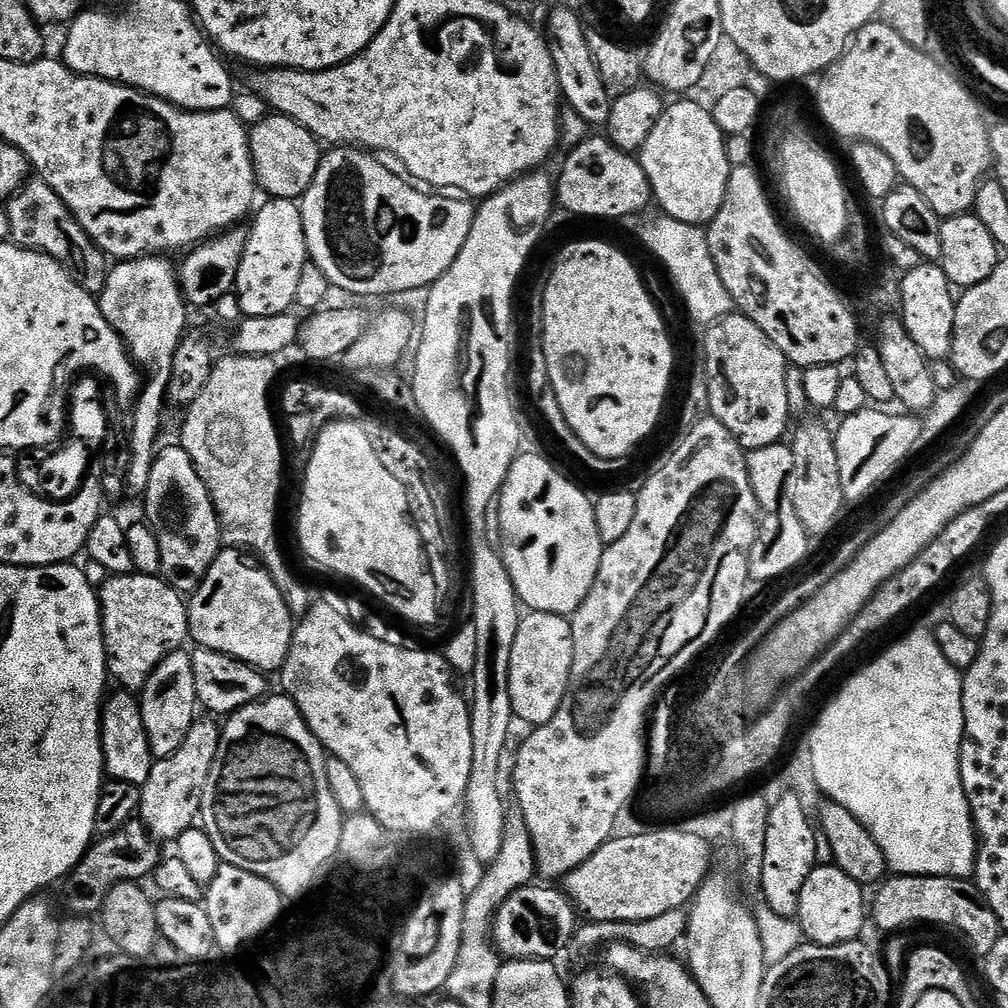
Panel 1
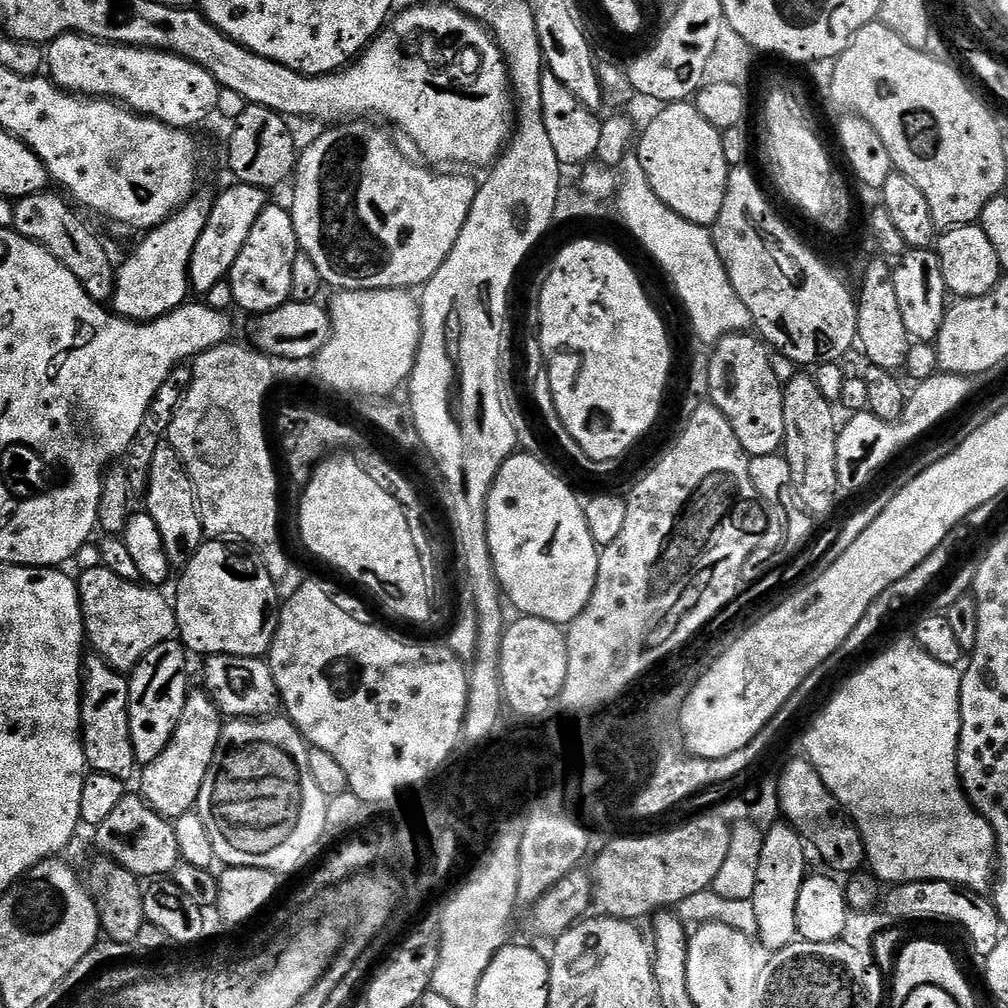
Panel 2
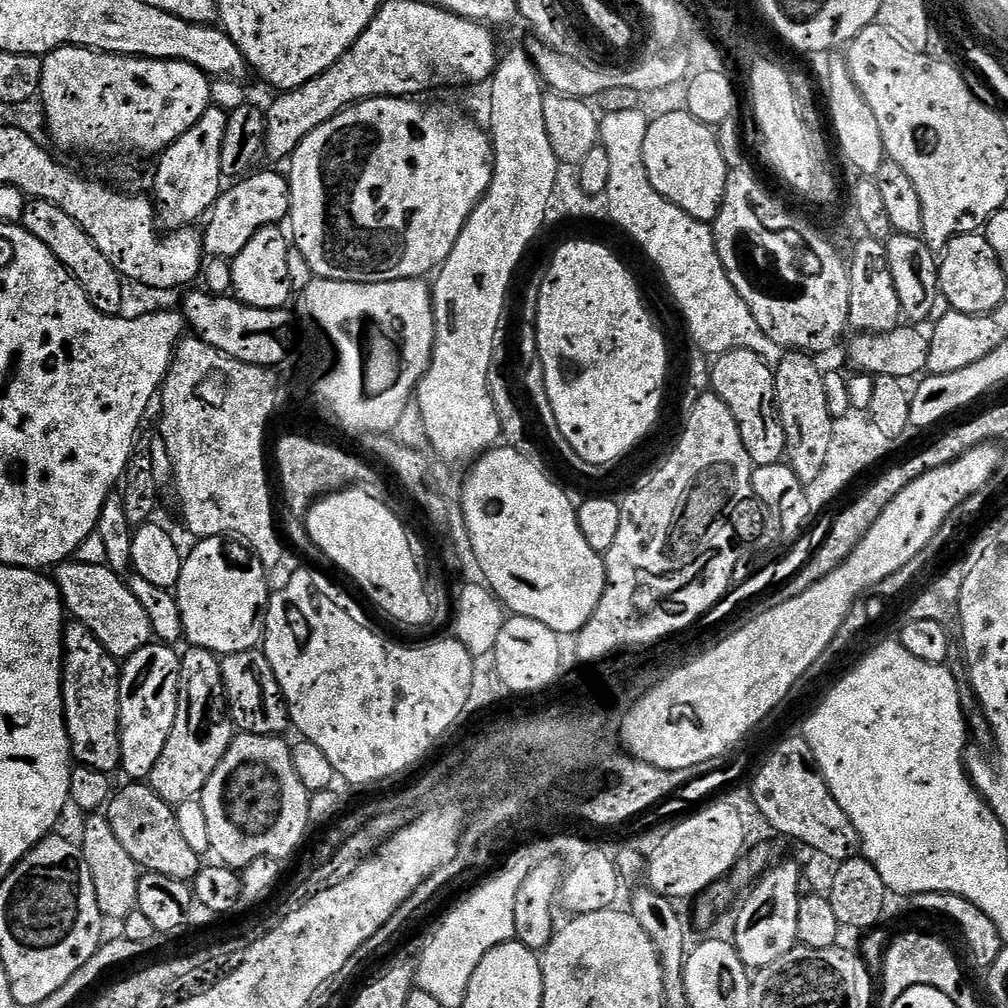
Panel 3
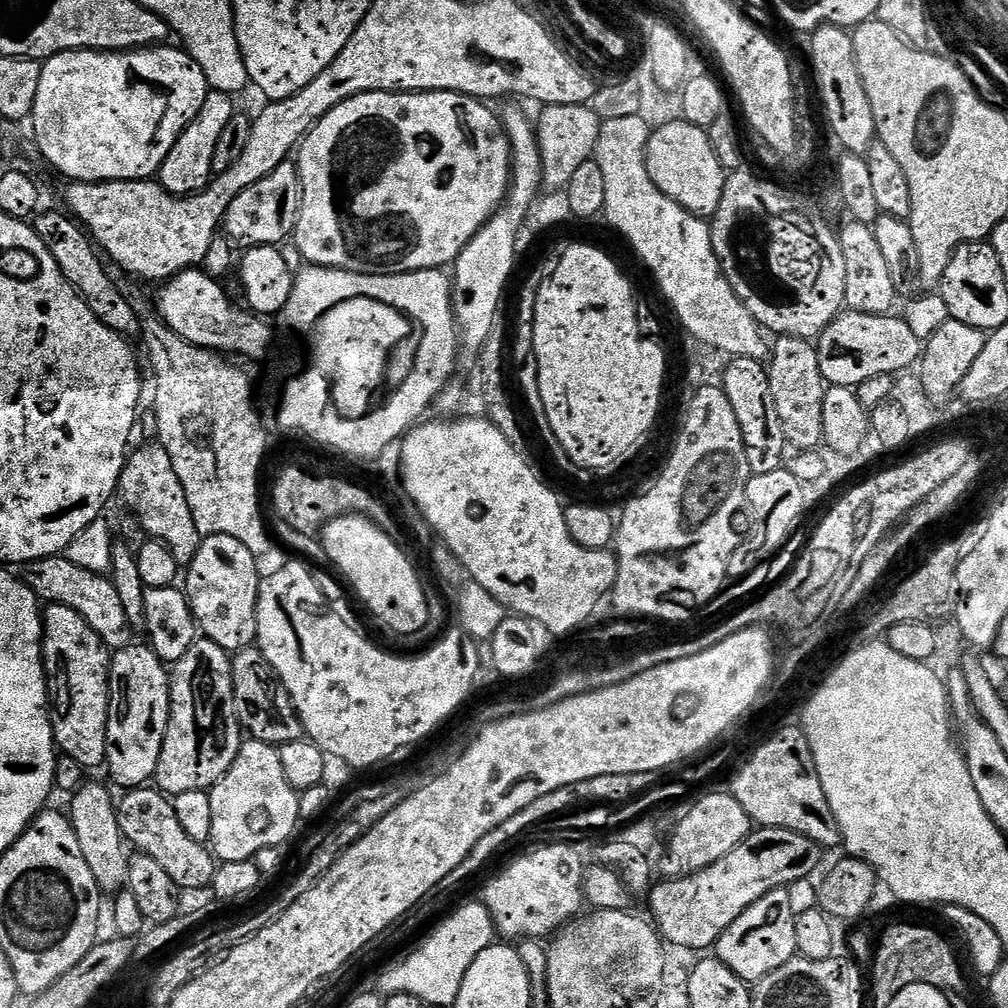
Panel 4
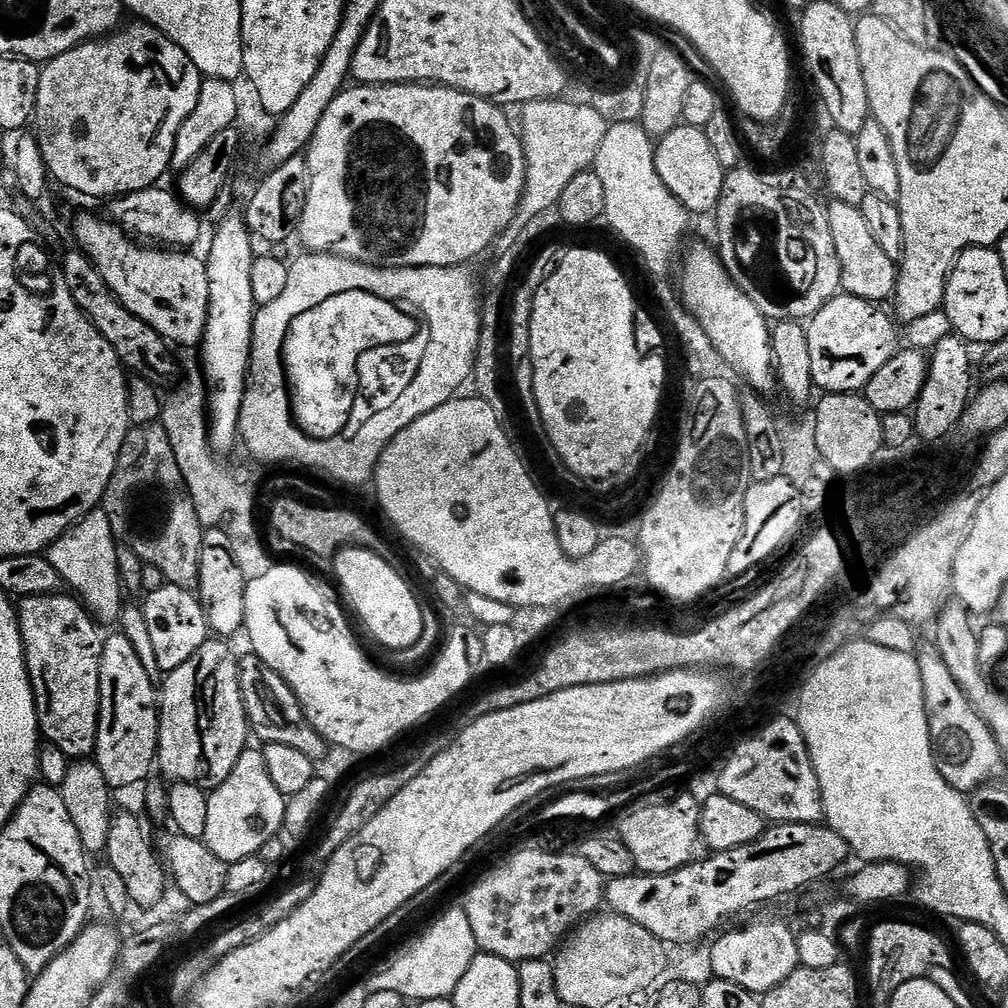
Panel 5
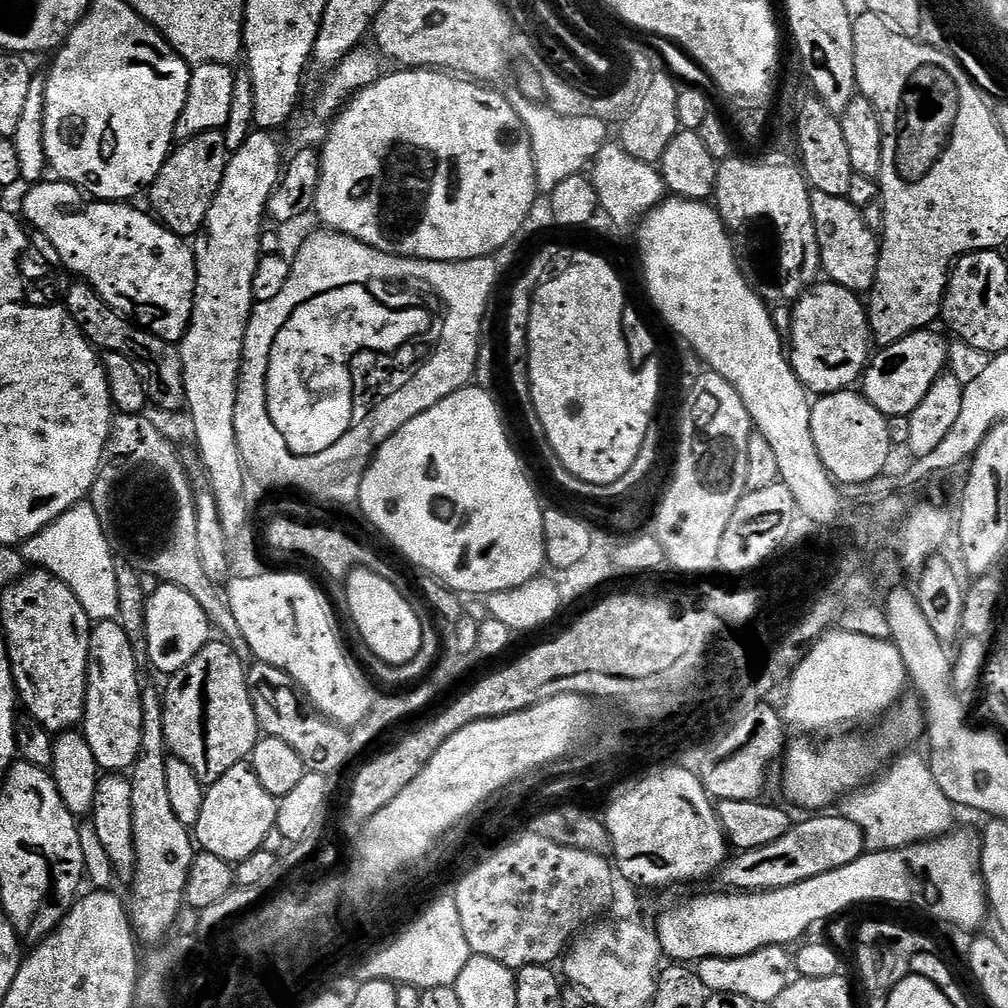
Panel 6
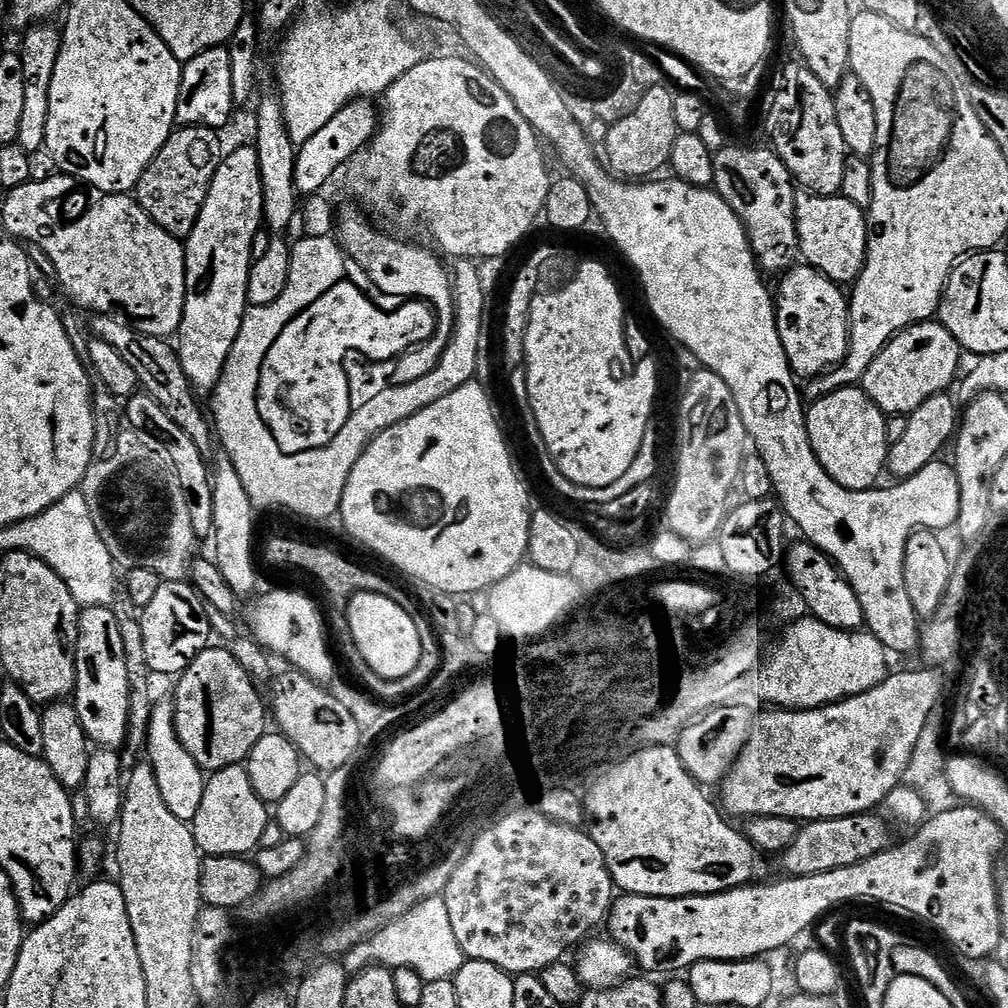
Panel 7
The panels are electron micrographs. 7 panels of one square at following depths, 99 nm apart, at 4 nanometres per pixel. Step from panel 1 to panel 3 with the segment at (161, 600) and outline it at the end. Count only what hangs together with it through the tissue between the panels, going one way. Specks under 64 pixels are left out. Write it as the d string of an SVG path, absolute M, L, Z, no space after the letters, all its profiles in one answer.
M69 558L63 564L55 565L54 579L67 615L73 621L85 624L105 650L118 662L123 662L142 650L142 646L153 643L154 637L146 610L138 603L138 598L134 598L126 580L110 567L107 563L87 565Z

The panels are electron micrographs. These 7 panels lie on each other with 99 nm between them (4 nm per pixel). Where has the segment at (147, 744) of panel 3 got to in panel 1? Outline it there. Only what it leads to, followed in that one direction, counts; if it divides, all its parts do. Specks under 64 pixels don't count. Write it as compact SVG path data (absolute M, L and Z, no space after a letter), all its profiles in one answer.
M181 650L171 652L150 674L146 686L138 693L142 722L146 724L146 734L150 740L150 750L156 760L166 758L182 746L186 734L190 734L193 724L198 719L198 705L194 690L194 666L191 655Z

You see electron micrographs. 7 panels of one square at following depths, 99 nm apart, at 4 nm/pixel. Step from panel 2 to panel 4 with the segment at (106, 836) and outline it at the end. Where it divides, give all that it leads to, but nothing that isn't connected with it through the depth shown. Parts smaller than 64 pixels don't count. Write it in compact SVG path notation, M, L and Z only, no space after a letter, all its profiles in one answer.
M152 786L133 788L123 793L116 805L118 826L129 845L136 847L135 851L141 856L154 858L166 874L170 874L173 885L183 890L207 889L211 885L217 857L210 851L208 844L199 844L182 830L178 823L178 814L174 814L172 800L163 792Z

